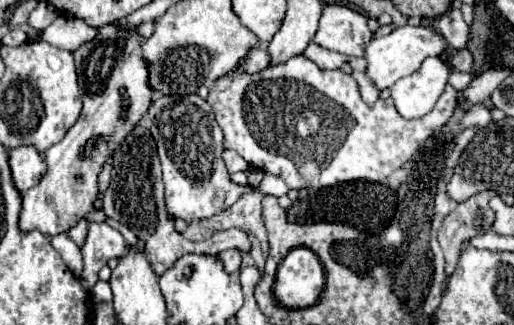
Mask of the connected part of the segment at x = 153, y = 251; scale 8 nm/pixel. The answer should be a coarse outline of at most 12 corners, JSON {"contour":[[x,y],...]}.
{"contour":[[136,125],[114,151],[104,213],[146,239],[156,275],[188,253],[252,249],[240,229],[200,247],[164,209],[156,143]]}

